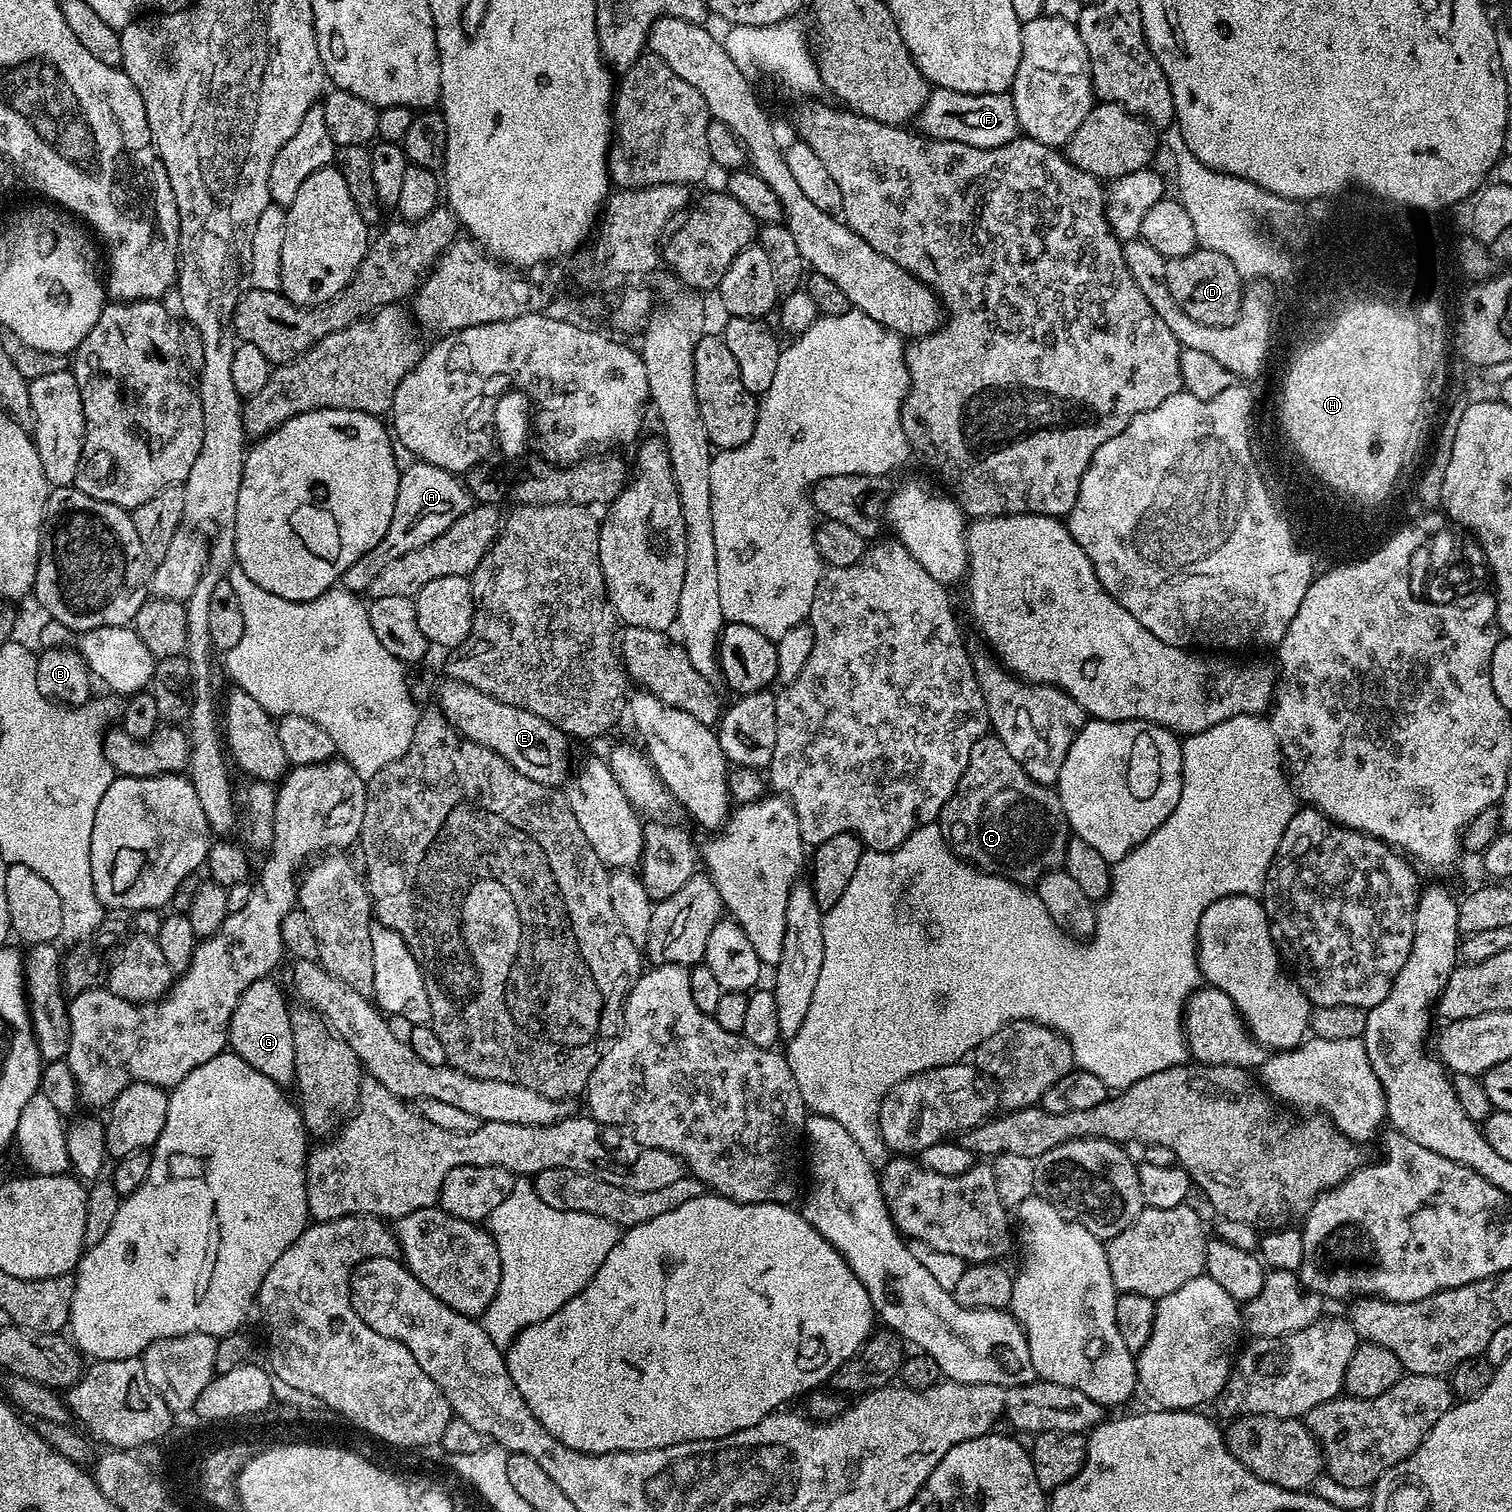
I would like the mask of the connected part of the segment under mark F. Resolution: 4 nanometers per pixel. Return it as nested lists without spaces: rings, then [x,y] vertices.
[[[933,87],[928,93],[926,106],[918,117],[919,131],[931,140],[953,140],[966,146],[979,148],[997,148],[1017,139],[1020,132],[1018,114],[1011,95],[998,94],[962,94],[958,90],[946,90]]]

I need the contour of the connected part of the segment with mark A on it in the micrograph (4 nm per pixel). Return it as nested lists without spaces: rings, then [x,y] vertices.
[[[412,462],[412,465],[401,471],[398,482],[398,494],[394,502],[394,518],[390,518],[390,530],[374,550],[362,554],[350,570],[346,570],[342,577],[342,586],[348,592],[357,594],[367,593],[370,582],[378,575],[378,570],[386,566],[386,562],[394,562],[394,558],[402,558],[402,554],[410,554],[410,550],[418,550],[418,546],[426,546],[426,542],[434,542],[438,534],[450,530],[462,514],[473,507],[474,501],[468,487],[459,475],[447,472],[433,464]]]

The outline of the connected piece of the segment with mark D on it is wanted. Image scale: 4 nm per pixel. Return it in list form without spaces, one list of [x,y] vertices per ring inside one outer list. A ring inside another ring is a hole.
[[[1197,247],[1196,251],[1182,258],[1166,259],[1166,286],[1170,286],[1174,302],[1178,302],[1180,309],[1190,314],[1194,322],[1225,328],[1240,316],[1246,284],[1237,267],[1225,254]]]

